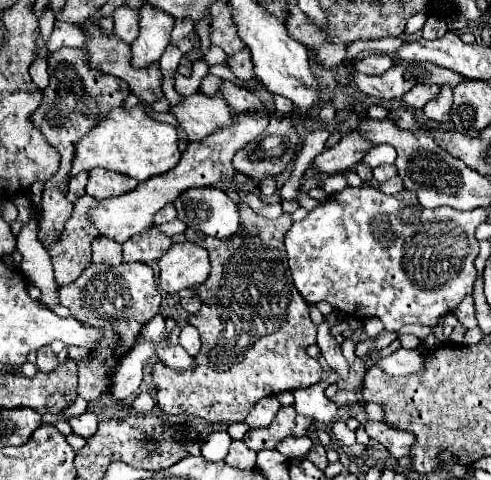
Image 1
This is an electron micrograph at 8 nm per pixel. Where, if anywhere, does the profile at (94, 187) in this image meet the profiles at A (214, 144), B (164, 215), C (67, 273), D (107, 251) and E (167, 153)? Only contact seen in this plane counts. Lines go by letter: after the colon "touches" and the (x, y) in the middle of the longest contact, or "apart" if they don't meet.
A: touches (118, 195)
B: apart
C: touches (91, 196)
D: apart
E: touches (116, 171)

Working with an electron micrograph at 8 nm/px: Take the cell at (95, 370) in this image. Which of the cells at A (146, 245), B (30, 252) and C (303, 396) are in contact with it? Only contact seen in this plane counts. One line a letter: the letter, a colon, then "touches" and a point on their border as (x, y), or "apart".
A: touches (136, 261)
B: touches (58, 294)
C: apart

